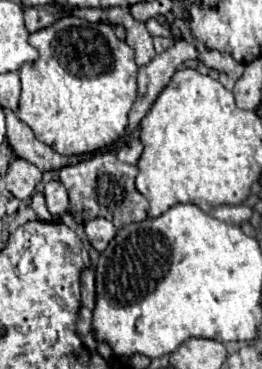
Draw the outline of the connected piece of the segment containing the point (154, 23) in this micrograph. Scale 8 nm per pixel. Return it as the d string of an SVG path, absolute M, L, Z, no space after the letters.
M150 18L148 22L146 22L146 28L148 28L148 32L152 34L152 36L166 36L166 38L172 38L172 40L176 40L174 38L174 34L170 32L170 28L164 28L164 26L160 26L157 20L154 18Z

